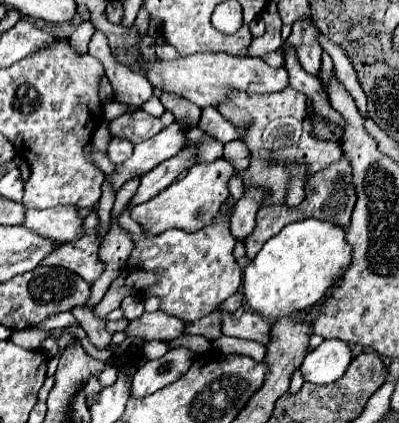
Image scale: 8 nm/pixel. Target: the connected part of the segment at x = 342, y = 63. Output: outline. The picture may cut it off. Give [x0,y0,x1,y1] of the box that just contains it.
[320,37,366,115]

